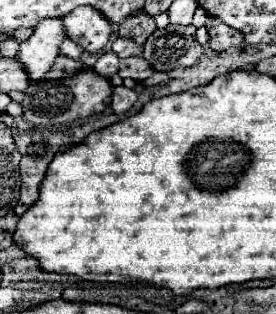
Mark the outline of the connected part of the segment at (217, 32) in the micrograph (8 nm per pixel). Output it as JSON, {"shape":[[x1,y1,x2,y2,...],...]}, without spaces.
{"shape":[[211,21,209,25,209,47,215,51,227,51,231,47,241,47,243,43,243,35,239,35,239,31,235,31,233,27,227,27,221,21]]}

